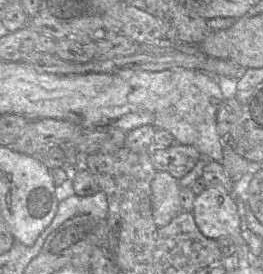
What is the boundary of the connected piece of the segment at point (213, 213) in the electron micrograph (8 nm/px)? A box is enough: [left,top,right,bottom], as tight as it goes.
[192,187,243,248]

